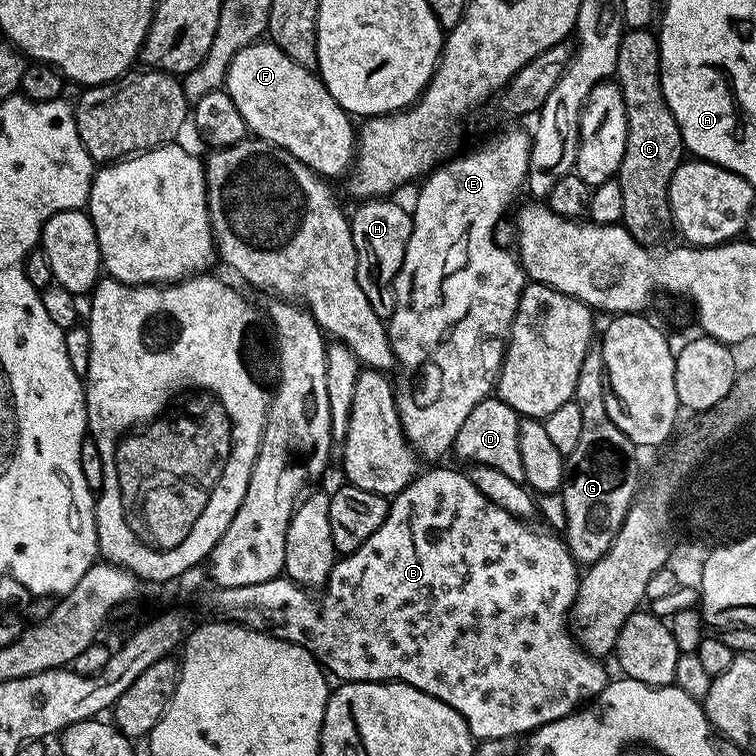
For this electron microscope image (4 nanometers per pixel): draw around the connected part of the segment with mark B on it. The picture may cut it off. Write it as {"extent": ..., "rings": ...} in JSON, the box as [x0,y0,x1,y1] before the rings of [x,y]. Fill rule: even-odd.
{"extent":[204,466,610,741],"rings":[[[444,466],[429,467],[432,468],[429,472],[421,471],[415,480],[410,481],[396,495],[389,503],[388,513],[382,526],[378,526],[378,530],[374,530],[374,534],[370,534],[370,538],[366,538],[366,542],[362,542],[358,550],[341,555],[337,559],[336,565],[330,570],[328,581],[322,585],[321,592],[324,593],[320,597],[311,596],[308,593],[311,591],[307,587],[295,584],[294,581],[279,575],[266,582],[254,582],[254,586],[213,587],[212,596],[206,597],[204,604],[216,615],[213,617],[221,621],[241,624],[243,628],[253,628],[256,632],[266,632],[274,638],[291,644],[301,644],[321,665],[325,664],[323,667],[333,677],[337,676],[337,681],[357,684],[373,682],[409,684],[461,712],[465,722],[468,723],[473,741],[494,739],[507,741],[510,736],[518,736],[522,732],[531,733],[543,724],[560,720],[563,716],[577,711],[585,702],[600,695],[600,691],[610,683],[610,675],[608,676],[607,670],[600,665],[603,663],[597,657],[591,656],[578,646],[577,637],[570,627],[570,617],[574,612],[582,572],[563,539],[557,533],[555,536],[552,532],[531,528],[531,523],[511,516],[506,509],[495,505],[490,498],[482,494],[463,471],[455,472],[452,468],[440,467]]]}

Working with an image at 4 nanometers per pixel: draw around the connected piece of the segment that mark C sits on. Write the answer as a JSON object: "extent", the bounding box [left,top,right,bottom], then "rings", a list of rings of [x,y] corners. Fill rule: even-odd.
{"extent":[614,31,686,246],"rings":[[[625,31],[622,42],[620,43],[620,53],[618,54],[618,62],[616,63],[614,80],[615,83],[620,85],[620,93],[622,94],[622,98],[626,102],[626,126],[628,127],[628,133],[626,134],[626,154],[622,158],[622,162],[620,163],[620,171],[618,173],[618,179],[620,185],[622,186],[622,214],[624,215],[622,223],[625,230],[627,230],[627,232],[629,232],[635,240],[640,241],[640,243],[642,244],[652,246],[655,245],[655,240],[660,240],[664,235],[667,234],[668,228],[670,232],[670,229],[673,227],[672,211],[670,210],[670,206],[668,205],[668,183],[670,182],[670,178],[674,174],[674,170],[677,166],[679,166],[680,163],[682,163],[686,156],[684,139],[682,138],[682,134],[680,133],[680,127],[678,126],[678,122],[674,118],[674,114],[670,110],[670,106],[666,102],[666,98],[662,94],[662,86],[660,85],[660,42],[655,31]]]}

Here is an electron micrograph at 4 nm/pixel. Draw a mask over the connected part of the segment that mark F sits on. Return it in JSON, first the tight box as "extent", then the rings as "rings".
{"extent":[224,42,358,177],"rings":[[[257,42],[238,50],[228,67],[224,88],[253,137],[294,154],[317,176],[343,177],[351,169],[358,135],[354,124],[352,128],[353,117],[334,102],[313,69],[298,66],[277,44]]]}

